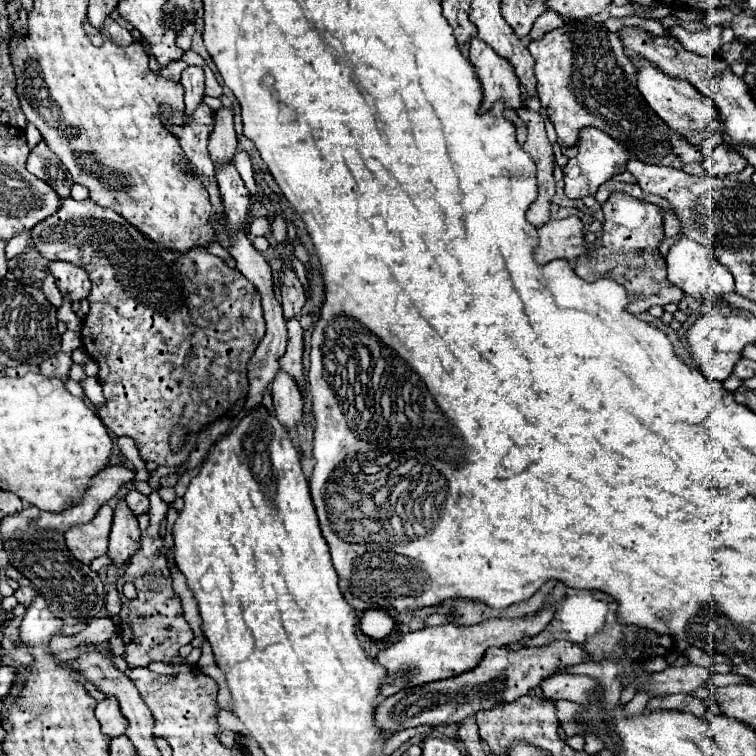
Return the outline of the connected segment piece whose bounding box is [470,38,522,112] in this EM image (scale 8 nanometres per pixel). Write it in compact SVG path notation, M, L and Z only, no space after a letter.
M474 38L470 42L470 62L476 70L476 78L482 86L482 106L480 112L488 112L494 102L502 100L504 108L518 110L522 104L520 84L516 74L512 72L512 66L504 62L504 58L496 56L488 44Z

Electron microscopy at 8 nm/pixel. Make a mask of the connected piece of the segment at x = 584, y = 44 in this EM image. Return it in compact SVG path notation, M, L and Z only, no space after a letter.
M592 18L582 20L570 20L564 24L564 30L552 30L542 40L532 42L532 56L536 60L534 64L534 76L538 80L538 98L546 110L546 116L556 128L558 144L560 146L576 146L578 134L582 128L592 126L602 132L606 132L610 138L620 142L636 160L646 164L660 164L670 168L682 168L688 162L696 162L702 158L702 152L694 148L692 144L686 144L686 140L672 132L658 116L656 112L644 102L642 94L636 88L636 70L630 58L624 54L622 42L618 34L606 30L602 22L594 22Z

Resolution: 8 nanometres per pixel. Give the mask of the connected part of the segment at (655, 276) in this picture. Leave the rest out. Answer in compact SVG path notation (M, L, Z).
M614 192L608 202L602 204L602 210L606 218L602 248L598 248L592 256L582 256L576 260L576 274L586 282L610 278L624 286L628 294L628 312L634 316L646 312L654 304L678 304L684 298L684 292L666 280L666 260L658 252L658 246L664 240L664 218L660 214L660 206Z

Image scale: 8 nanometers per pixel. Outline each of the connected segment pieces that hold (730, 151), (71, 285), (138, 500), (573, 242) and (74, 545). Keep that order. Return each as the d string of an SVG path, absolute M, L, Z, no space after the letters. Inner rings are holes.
M720 144L710 158L702 160L704 164L704 170L708 176L718 176L718 178L724 178L728 174L740 174L746 166L748 166L748 160L744 156L740 156L734 148L726 146L726 144Z
M50 262L48 270L54 276L56 286L60 288L60 294L68 296L70 302L80 302L88 296L90 280L84 270L76 268L74 264L64 264L64 262Z
M132 490L132 492L128 492L128 496L126 496L126 504L128 504L128 508L130 508L130 512L132 512L134 516L148 514L148 510L150 510L148 498L146 498L144 494L140 494L138 490Z
M576 216L564 220L550 220L538 228L538 248L536 260L548 264L556 258L576 260L586 252L586 240L582 232L582 222Z
M104 504L98 510L94 520L90 520L88 524L70 528L66 532L66 546L76 556L76 560L80 560L82 564L90 564L94 558L106 554L112 516L114 516L114 510L108 504Z

